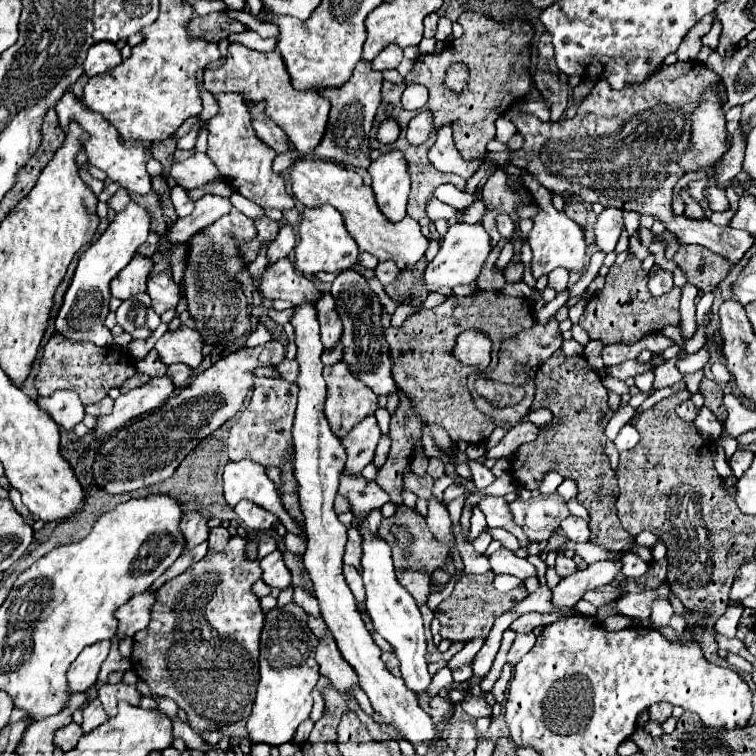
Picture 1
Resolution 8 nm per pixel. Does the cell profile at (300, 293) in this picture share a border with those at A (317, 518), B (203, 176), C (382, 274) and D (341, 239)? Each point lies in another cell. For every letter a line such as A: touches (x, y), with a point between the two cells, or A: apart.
A: touches (304, 302)
B: apart
C: apart
D: touches (300, 271)

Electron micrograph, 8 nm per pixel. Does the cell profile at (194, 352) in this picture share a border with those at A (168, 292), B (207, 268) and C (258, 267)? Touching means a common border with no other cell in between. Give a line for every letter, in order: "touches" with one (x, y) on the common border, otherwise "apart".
A: apart
B: touches (199, 335)
C: apart

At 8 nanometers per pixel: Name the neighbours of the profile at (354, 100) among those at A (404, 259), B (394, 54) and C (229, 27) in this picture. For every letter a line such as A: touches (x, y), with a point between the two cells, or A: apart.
A: touches (333, 162)
B: touches (375, 69)
C: apart

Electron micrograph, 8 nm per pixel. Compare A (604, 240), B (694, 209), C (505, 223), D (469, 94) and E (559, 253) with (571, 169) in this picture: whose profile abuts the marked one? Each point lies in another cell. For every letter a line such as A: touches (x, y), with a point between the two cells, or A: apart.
A: touches (614, 207)
B: touches (693, 216)
C: apart
D: touches (455, 144)
E: touches (542, 184)

